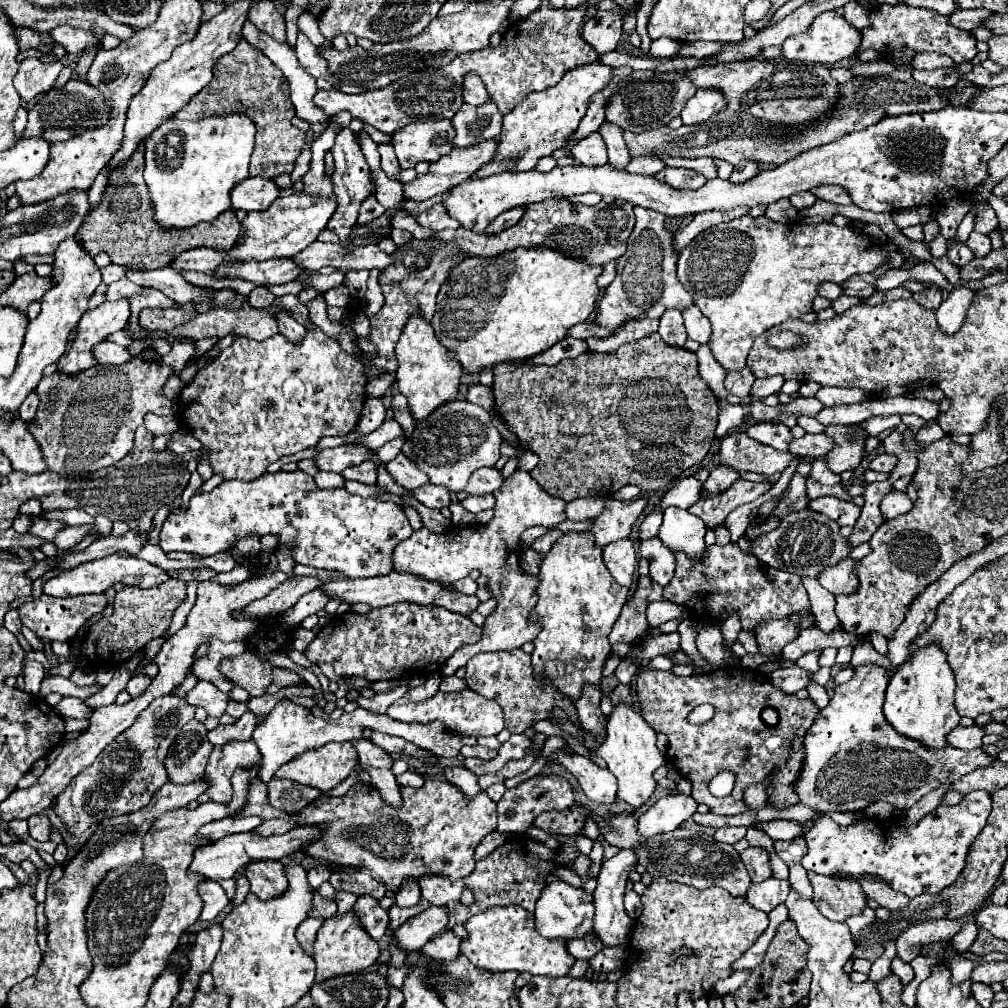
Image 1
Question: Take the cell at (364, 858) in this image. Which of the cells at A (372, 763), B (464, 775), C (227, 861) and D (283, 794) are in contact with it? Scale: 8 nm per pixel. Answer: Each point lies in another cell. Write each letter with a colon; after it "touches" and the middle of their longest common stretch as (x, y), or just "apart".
A: touches (383, 796)
B: touches (460, 791)
C: touches (310, 826)
D: touches (285, 810)

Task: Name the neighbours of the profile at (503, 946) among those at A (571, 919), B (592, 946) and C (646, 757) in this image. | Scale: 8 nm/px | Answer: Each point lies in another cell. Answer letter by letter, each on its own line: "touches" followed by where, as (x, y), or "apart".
A: touches (541, 934)
B: touches (568, 952)
C: apart

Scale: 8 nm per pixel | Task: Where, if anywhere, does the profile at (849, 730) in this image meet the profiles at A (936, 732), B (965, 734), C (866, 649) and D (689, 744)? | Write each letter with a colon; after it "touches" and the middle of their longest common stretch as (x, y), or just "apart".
A: touches (896, 729)
B: touches (963, 749)
C: touches (875, 664)
D: touches (797, 776)

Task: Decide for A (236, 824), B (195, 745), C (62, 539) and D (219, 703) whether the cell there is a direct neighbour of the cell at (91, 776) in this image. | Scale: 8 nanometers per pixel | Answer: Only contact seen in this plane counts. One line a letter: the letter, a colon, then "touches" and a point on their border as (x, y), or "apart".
A: apart
B: touches (170, 747)
C: apart
D: touches (190, 703)

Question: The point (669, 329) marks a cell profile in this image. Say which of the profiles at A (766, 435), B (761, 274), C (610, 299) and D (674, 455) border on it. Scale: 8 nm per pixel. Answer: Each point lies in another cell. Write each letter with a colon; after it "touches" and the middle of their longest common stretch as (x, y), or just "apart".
A: apart
B: apart
C: touches (668, 309)
D: touches (667, 342)

